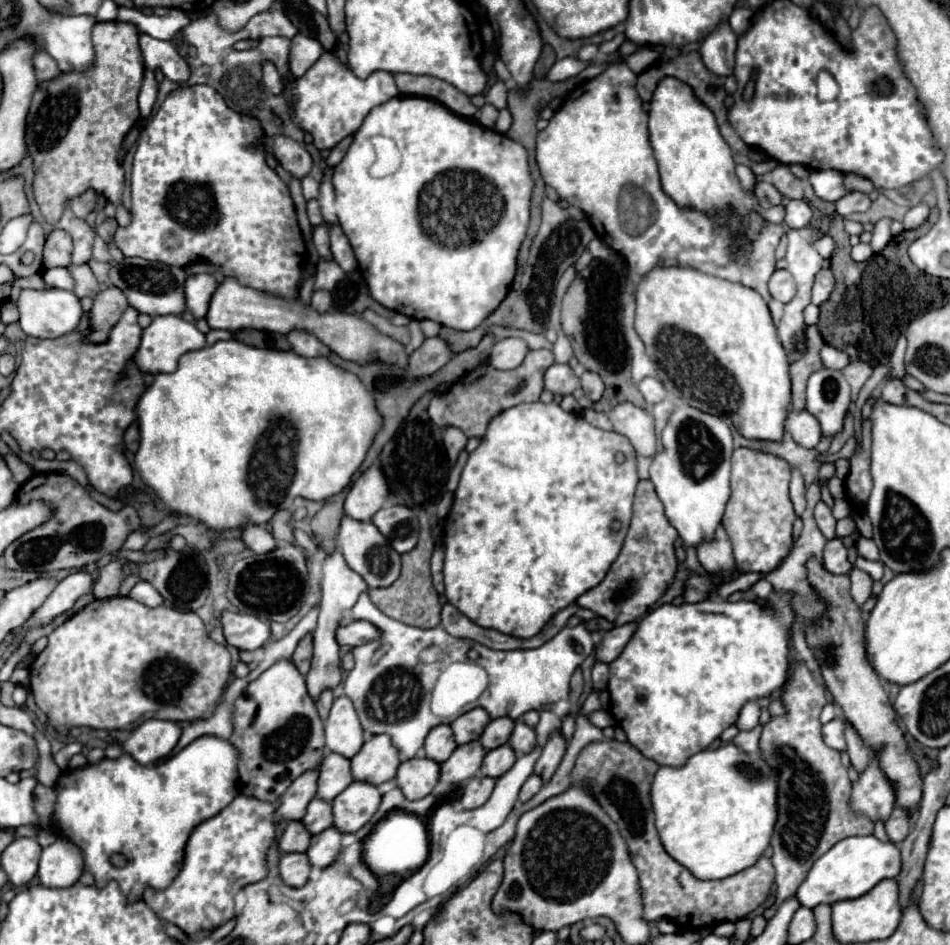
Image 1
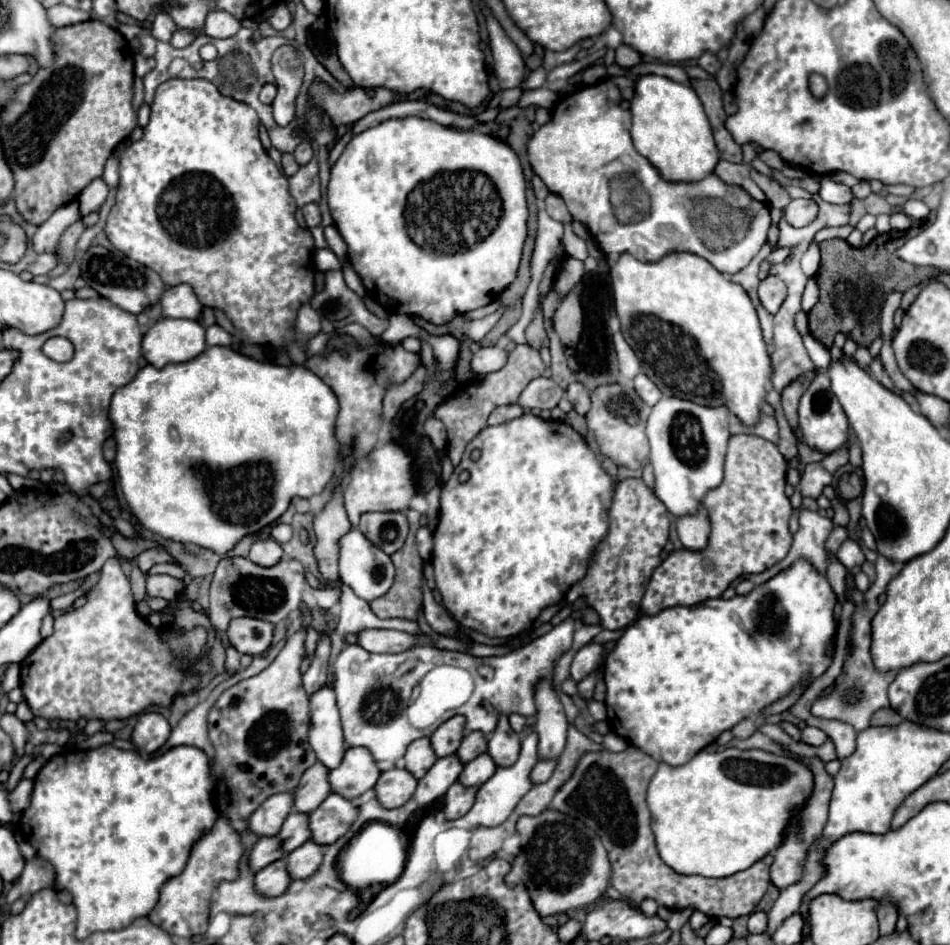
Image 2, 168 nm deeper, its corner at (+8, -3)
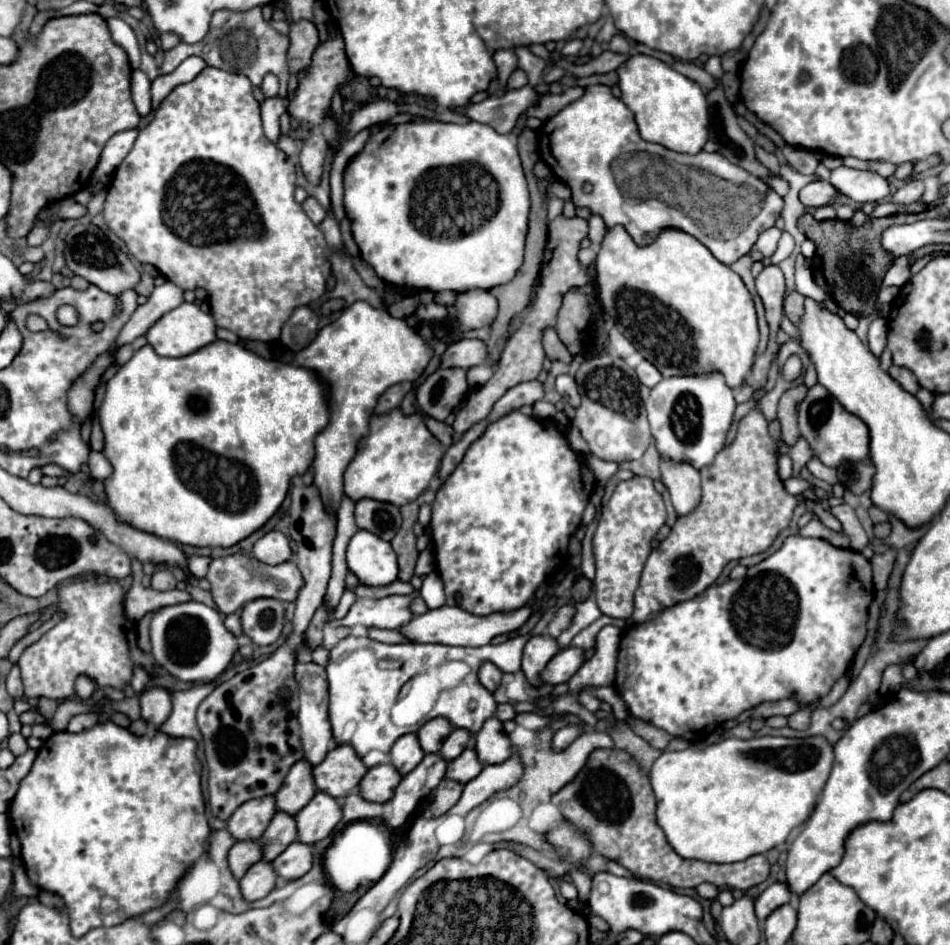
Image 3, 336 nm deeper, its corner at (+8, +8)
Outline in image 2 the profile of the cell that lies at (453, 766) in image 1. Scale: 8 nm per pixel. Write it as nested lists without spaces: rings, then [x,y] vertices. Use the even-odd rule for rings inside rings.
[[[455,755],[437,759],[435,765],[427,771],[425,779],[419,779],[417,783],[417,789],[413,793],[413,801],[417,803],[417,807],[427,807],[431,801],[445,795],[447,789],[457,781],[461,771],[463,765]]]

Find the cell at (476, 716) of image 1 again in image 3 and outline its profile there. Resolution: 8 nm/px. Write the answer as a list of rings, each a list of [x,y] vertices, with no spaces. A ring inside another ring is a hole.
[[[433,718],[423,724],[423,728],[417,732],[419,744],[425,752],[439,752],[443,746],[443,740],[451,734],[453,726],[447,718]]]

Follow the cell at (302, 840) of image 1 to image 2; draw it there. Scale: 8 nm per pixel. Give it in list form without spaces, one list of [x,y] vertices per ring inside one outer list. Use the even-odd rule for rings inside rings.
[[[261,837],[249,853],[249,869],[257,873],[281,857],[283,857],[281,841],[277,837]]]

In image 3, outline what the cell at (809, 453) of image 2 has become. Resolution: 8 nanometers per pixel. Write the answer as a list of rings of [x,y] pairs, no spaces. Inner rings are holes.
[[[799,384],[799,386],[789,388],[779,400],[779,416],[777,416],[777,420],[781,422],[783,442],[787,442],[789,446],[793,446],[797,442],[797,438],[801,436],[799,426],[797,426],[797,406],[803,400],[805,394],[807,394],[807,386]]]

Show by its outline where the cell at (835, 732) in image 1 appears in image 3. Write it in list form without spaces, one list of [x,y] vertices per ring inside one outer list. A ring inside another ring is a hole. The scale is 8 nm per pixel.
[[[803,710],[803,712],[795,712],[789,716],[789,726],[793,730],[807,730],[811,726],[811,710]]]

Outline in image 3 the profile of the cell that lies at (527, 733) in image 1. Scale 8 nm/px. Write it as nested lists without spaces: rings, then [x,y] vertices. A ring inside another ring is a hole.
[[[491,716],[479,734],[475,734],[475,750],[483,764],[501,764],[513,754],[513,744],[503,730],[503,722]]]

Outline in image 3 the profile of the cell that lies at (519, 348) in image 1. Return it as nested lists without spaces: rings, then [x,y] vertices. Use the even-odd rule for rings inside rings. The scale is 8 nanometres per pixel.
[[[463,338],[459,342],[451,342],[447,346],[447,352],[441,358],[441,366],[459,366],[459,368],[471,368],[477,364],[483,364],[487,360],[487,344],[483,340],[469,340]]]

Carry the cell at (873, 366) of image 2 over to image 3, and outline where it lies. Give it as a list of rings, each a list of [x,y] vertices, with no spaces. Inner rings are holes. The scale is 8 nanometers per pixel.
[[[875,318],[869,326],[869,348],[871,348],[875,358],[881,358],[885,344],[887,344],[887,320]]]

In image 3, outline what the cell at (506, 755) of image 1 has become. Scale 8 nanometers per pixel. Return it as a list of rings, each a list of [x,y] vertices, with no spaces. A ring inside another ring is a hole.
[[[467,748],[461,756],[457,756],[455,760],[451,760],[447,764],[447,778],[457,780],[461,784],[467,784],[469,780],[473,780],[479,772],[483,770],[483,762],[479,760],[475,748]]]

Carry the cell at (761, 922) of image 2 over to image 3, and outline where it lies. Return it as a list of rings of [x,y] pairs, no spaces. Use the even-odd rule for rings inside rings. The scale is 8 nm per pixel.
[[[773,884],[769,886],[755,902],[755,916],[759,922],[763,922],[773,910],[777,910],[779,906],[787,904],[791,900],[791,892],[787,888],[787,884]]]

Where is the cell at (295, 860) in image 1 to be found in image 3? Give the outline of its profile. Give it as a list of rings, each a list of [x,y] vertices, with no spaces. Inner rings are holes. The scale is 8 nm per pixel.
[[[267,860],[253,864],[245,872],[245,876],[239,880],[243,898],[249,902],[267,896],[275,888],[275,882],[277,882],[277,874],[275,874],[271,862],[267,862]]]

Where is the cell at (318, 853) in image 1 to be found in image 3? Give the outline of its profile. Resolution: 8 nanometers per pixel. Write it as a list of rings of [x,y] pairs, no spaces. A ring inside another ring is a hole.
[[[293,842],[283,854],[279,854],[273,862],[277,876],[287,880],[297,880],[307,874],[313,866],[313,846],[303,842]]]

